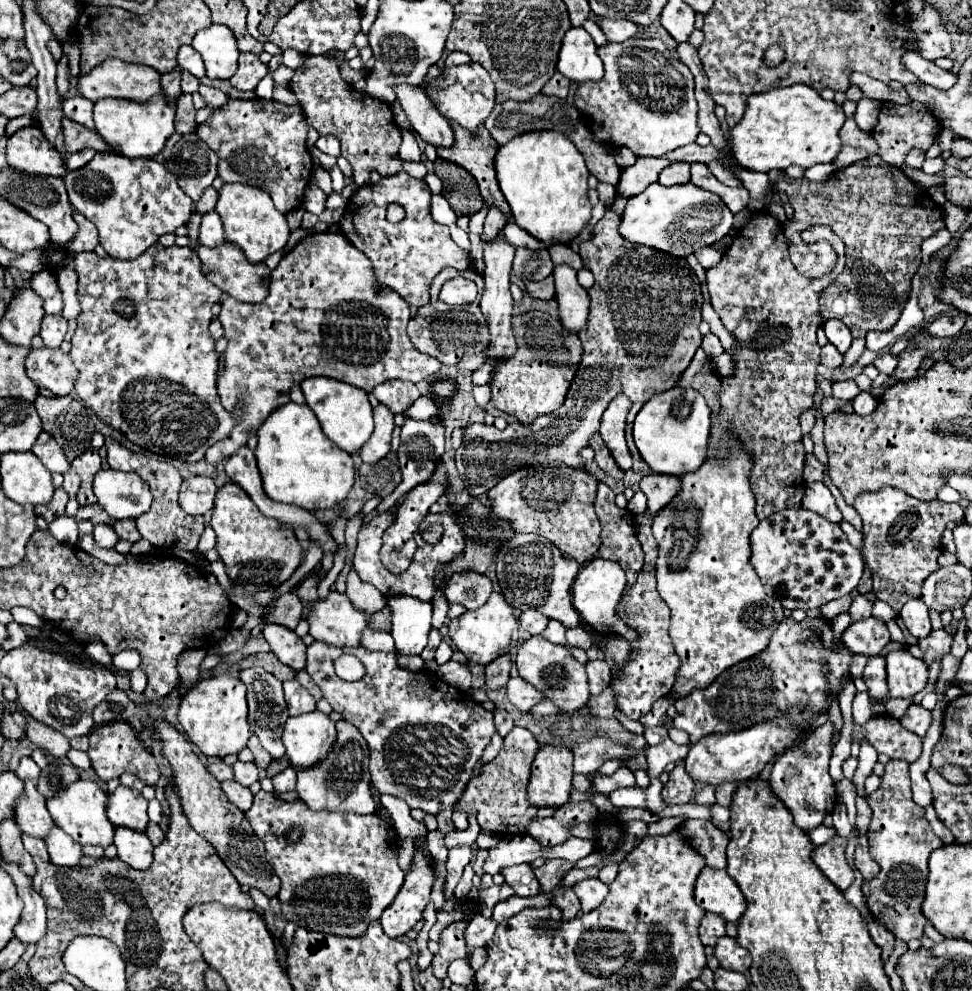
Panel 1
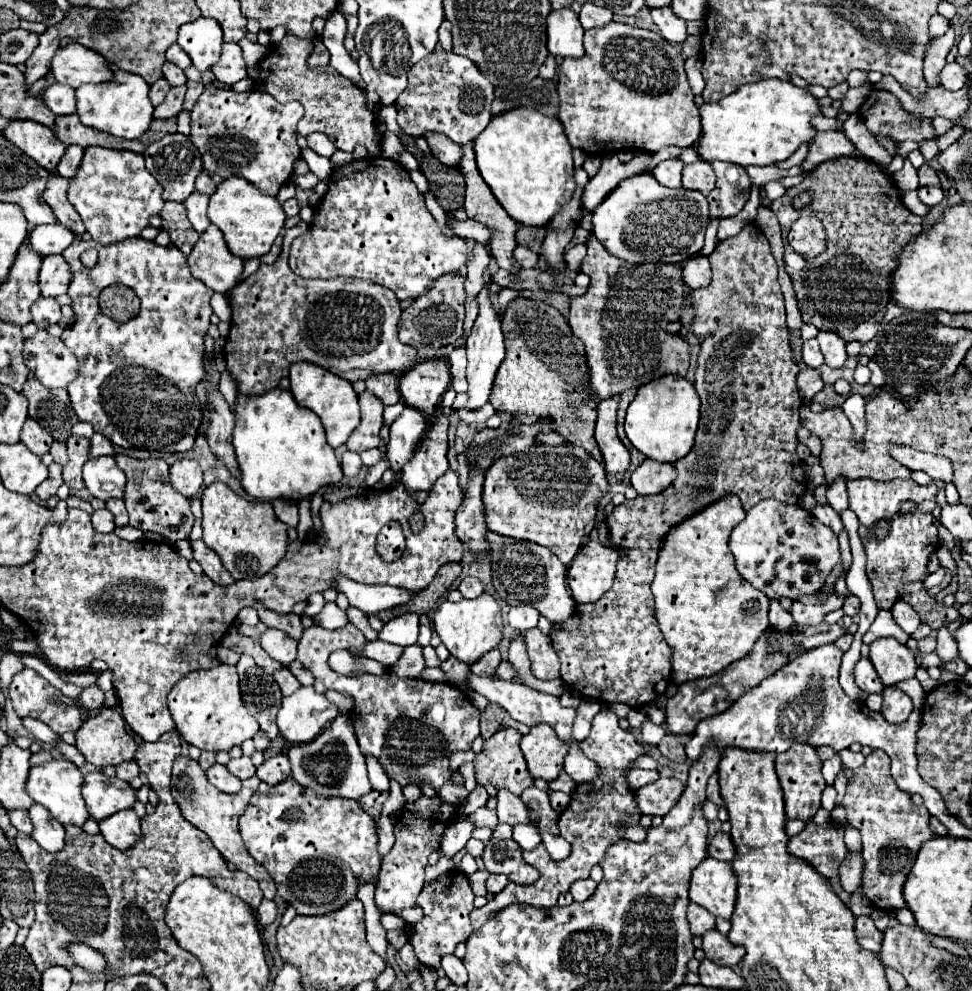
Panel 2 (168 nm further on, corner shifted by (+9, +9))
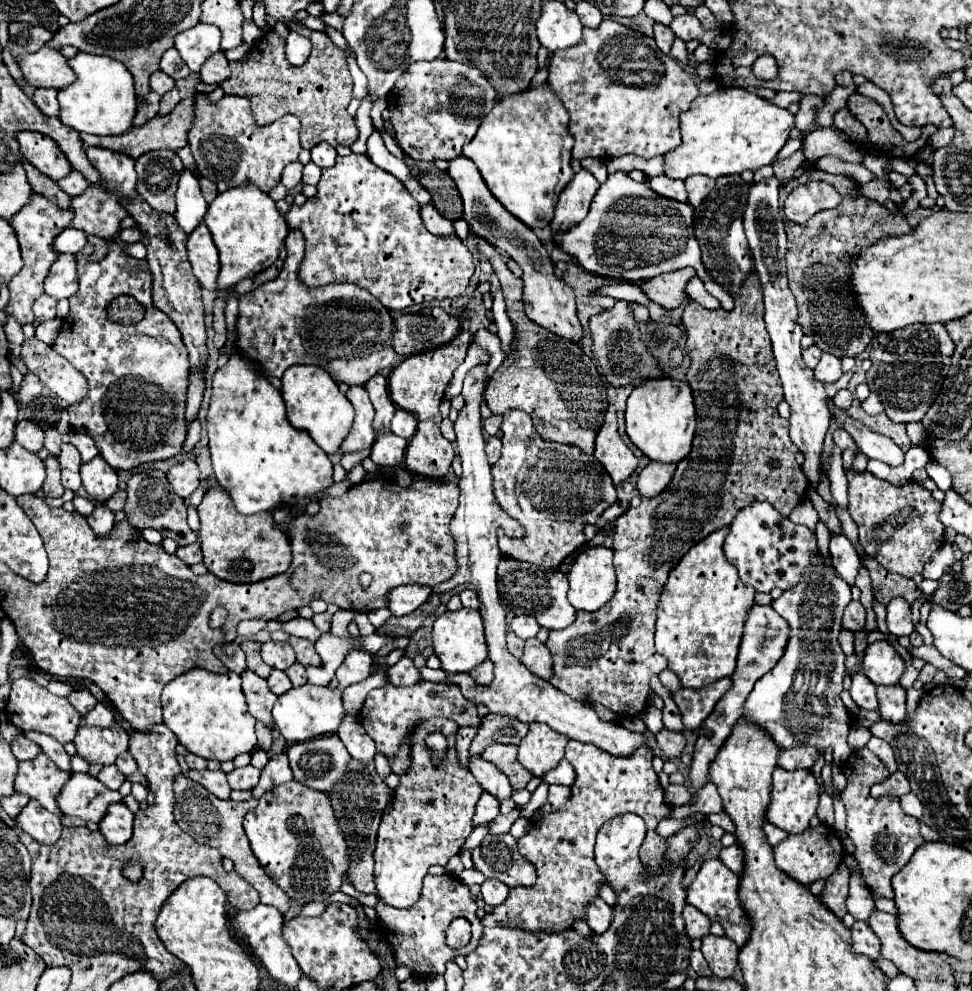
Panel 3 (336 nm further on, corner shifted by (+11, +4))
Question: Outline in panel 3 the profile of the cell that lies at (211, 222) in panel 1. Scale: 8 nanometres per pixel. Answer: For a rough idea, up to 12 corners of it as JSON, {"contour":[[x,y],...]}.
{"contour":[[184,169],[174,213],[178,225],[192,233],[204,219],[208,203],[198,179]]}

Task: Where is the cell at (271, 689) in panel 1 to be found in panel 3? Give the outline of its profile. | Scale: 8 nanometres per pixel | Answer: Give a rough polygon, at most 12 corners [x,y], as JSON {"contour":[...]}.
{"contour":[[252,671],[242,675],[242,691],[250,715],[272,721],[276,695],[268,689],[266,679]]}

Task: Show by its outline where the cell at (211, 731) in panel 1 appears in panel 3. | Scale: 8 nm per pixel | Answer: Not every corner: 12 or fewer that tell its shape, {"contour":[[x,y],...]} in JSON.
{"contour":[[192,669],[162,691],[164,725],[194,755],[256,747],[242,681]]}

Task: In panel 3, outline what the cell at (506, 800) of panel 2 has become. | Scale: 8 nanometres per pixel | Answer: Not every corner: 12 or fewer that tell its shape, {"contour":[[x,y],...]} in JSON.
{"contour":[[470,755],[468,769],[482,789],[500,801],[512,797],[508,777],[498,767]]}

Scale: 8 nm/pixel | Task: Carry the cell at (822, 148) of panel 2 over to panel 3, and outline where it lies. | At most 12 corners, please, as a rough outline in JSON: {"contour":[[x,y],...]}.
{"contour":[[802,149],[772,163],[774,175],[784,183],[802,165]]}

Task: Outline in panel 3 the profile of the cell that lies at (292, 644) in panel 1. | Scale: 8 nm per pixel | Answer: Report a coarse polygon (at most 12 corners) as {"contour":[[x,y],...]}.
{"contour":[[266,641],[262,659],[272,669],[288,669],[296,653],[288,643]]}

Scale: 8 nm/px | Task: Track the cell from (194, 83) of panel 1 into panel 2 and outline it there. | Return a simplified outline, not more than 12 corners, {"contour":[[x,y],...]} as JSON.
{"contour":[[172,62],[162,66],[164,78],[170,86],[182,86],[188,80]]}

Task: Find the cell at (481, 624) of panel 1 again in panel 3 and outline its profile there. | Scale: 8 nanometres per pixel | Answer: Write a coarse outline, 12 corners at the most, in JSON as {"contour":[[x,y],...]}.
{"contour":[[446,611],[432,649],[450,675],[488,657],[480,611]]}

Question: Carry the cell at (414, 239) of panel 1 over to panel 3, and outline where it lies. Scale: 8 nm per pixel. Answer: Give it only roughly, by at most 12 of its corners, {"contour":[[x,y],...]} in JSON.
{"contour":[[366,155],[284,215],[308,287],[402,311],[464,293],[474,259]]}

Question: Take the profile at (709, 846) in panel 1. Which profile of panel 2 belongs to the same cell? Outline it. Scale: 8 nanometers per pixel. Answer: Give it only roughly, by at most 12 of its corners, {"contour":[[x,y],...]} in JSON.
{"contour":[[730,834],[710,838],[708,856],[716,860],[734,858]]}

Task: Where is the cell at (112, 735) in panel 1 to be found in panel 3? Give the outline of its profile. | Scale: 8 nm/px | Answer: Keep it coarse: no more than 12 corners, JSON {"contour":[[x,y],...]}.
{"contour":[[82,723],[74,745],[92,765],[112,765],[128,733]]}

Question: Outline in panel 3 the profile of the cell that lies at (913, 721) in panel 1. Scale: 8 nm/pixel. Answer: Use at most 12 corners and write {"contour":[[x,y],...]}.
{"contour":[[878,687],[880,715],[888,723],[906,717],[906,689]]}

